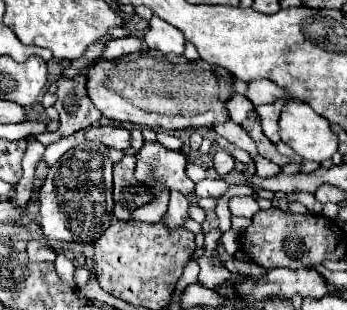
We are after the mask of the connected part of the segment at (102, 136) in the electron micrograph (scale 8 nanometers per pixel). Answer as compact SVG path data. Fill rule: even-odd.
M92 126L84 132L86 140L90 142L100 142L106 148L116 148L116 150L126 150L130 146L130 132L118 126Z

